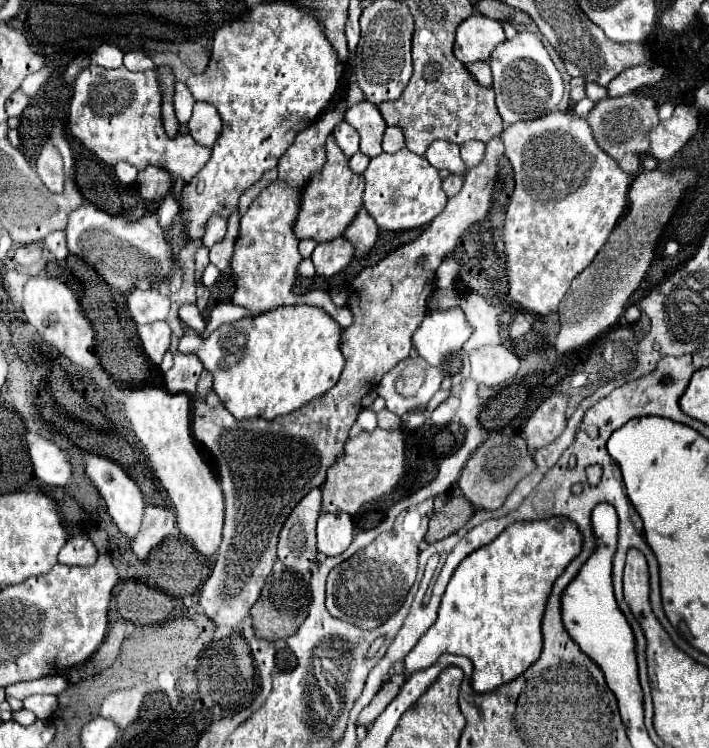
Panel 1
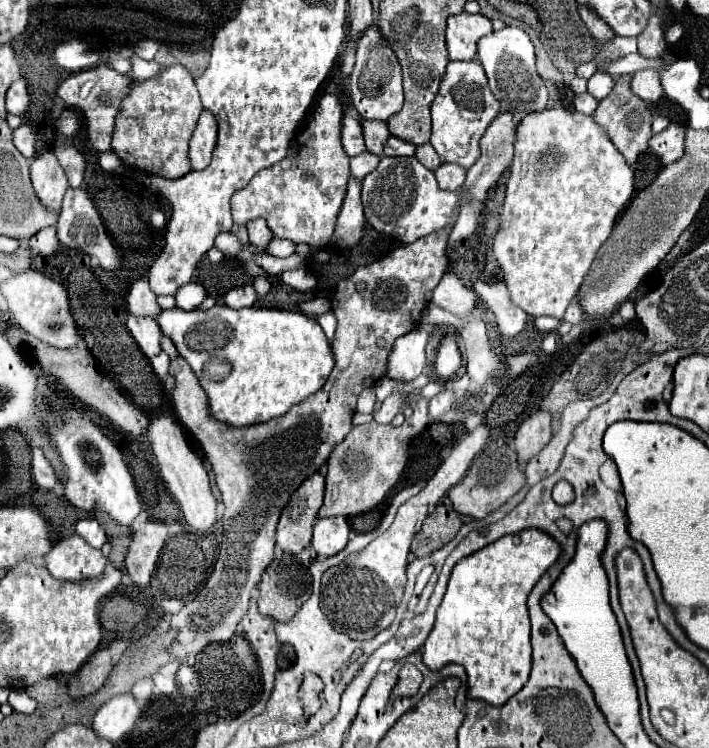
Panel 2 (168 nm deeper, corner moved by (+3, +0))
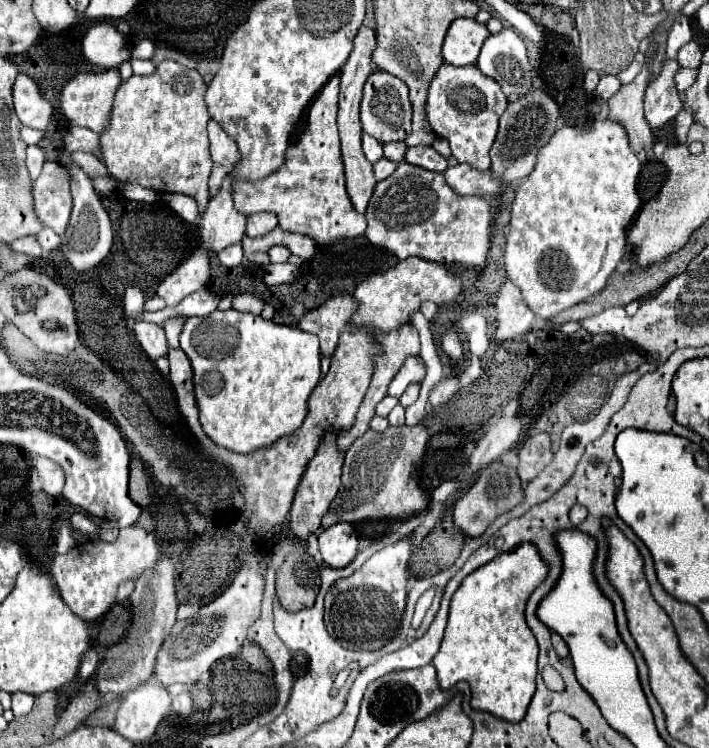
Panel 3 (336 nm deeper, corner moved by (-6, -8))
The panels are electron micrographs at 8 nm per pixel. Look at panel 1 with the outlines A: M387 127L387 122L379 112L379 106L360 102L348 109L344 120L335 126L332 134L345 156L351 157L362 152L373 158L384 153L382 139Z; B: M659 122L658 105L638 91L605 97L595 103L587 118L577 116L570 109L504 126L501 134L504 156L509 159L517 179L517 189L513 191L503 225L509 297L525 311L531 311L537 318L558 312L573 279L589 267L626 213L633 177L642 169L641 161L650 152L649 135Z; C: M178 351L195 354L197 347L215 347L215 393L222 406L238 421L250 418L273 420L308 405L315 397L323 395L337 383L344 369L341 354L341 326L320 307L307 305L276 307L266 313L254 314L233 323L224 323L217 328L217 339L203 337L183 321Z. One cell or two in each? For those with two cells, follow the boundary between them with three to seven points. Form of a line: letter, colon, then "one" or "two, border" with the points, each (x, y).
A: two, border (343, 120), (346, 120), (357, 131), (360, 151)
B: two, border (586, 118), (586, 122), (599, 145), (632, 177)
C: one

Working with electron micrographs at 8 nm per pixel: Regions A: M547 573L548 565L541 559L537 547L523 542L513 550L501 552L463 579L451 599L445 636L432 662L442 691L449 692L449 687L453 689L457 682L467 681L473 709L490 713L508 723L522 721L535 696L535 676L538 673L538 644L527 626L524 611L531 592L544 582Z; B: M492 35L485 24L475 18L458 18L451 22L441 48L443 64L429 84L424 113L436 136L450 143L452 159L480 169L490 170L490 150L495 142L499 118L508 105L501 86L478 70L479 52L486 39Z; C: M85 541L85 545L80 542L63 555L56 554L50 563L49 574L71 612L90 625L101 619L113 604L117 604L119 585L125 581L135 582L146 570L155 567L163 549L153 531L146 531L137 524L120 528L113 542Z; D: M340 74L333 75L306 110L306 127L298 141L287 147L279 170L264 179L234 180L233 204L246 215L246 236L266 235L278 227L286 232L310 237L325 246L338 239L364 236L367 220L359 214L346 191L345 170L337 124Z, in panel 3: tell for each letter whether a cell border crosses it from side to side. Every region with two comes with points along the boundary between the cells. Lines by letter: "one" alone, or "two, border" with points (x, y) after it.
A: one
B: two, border (443, 62), (455, 65), (475, 64)
C: one
D: two, border (248, 217), (254, 213), (268, 211), (277, 217), (278, 225)

